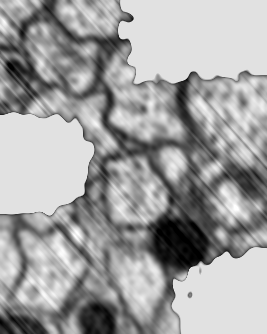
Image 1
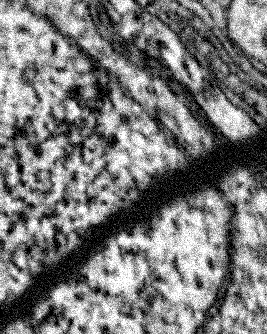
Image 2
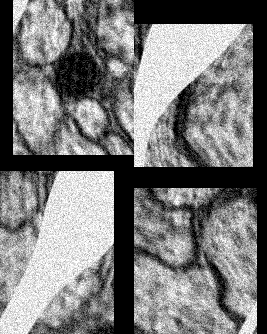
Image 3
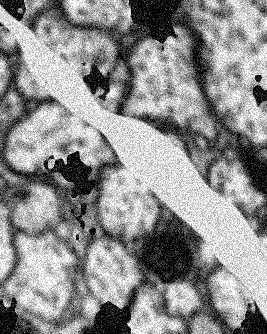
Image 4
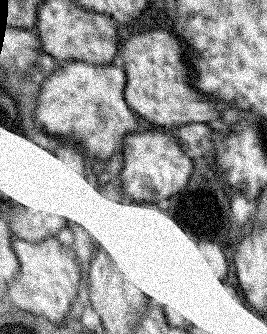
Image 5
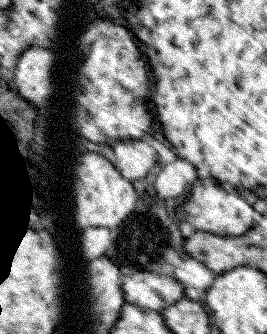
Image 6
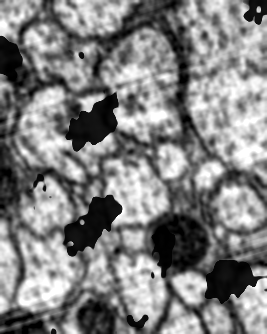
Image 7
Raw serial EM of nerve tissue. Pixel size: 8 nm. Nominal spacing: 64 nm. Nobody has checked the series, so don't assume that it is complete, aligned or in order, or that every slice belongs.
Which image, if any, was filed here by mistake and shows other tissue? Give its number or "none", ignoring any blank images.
2

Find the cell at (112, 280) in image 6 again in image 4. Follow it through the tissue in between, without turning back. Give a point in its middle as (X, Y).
(110, 275)

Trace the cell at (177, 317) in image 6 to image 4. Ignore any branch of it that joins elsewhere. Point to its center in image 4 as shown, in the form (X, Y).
(207, 333)

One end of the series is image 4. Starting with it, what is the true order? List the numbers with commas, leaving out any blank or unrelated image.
4, 5, 3, 1, 7, 6

